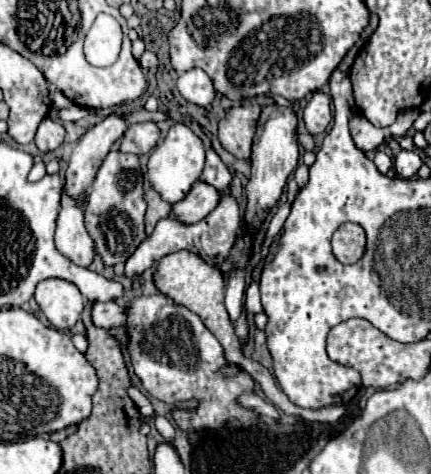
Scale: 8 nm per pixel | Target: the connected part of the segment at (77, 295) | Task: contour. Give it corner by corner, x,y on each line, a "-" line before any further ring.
65,279
41,281
37,285
35,299
47,321
59,331
69,331
79,321
85,307
81,291

